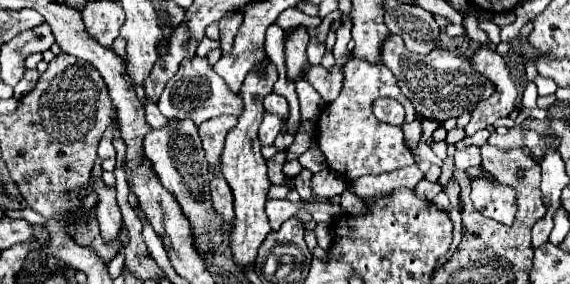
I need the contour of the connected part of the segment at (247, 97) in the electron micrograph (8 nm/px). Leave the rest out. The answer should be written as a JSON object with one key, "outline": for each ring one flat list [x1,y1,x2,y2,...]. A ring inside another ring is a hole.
{"outline":[[267,57,265,67,255,67,249,71,249,77,245,77,241,85,241,99,243,99,243,111,237,119,237,125,227,133,225,149,221,155,221,175,227,179,233,197,235,197,235,219,233,219,233,231,231,231,231,249,235,255,235,261,239,267,245,267,249,263,255,263,257,249,271,231,267,213,265,213,265,201,267,191,271,187,271,181,267,177,267,161,261,155,261,143,257,139,259,125,263,121,263,99,273,91,273,85,277,81,277,67]]}

